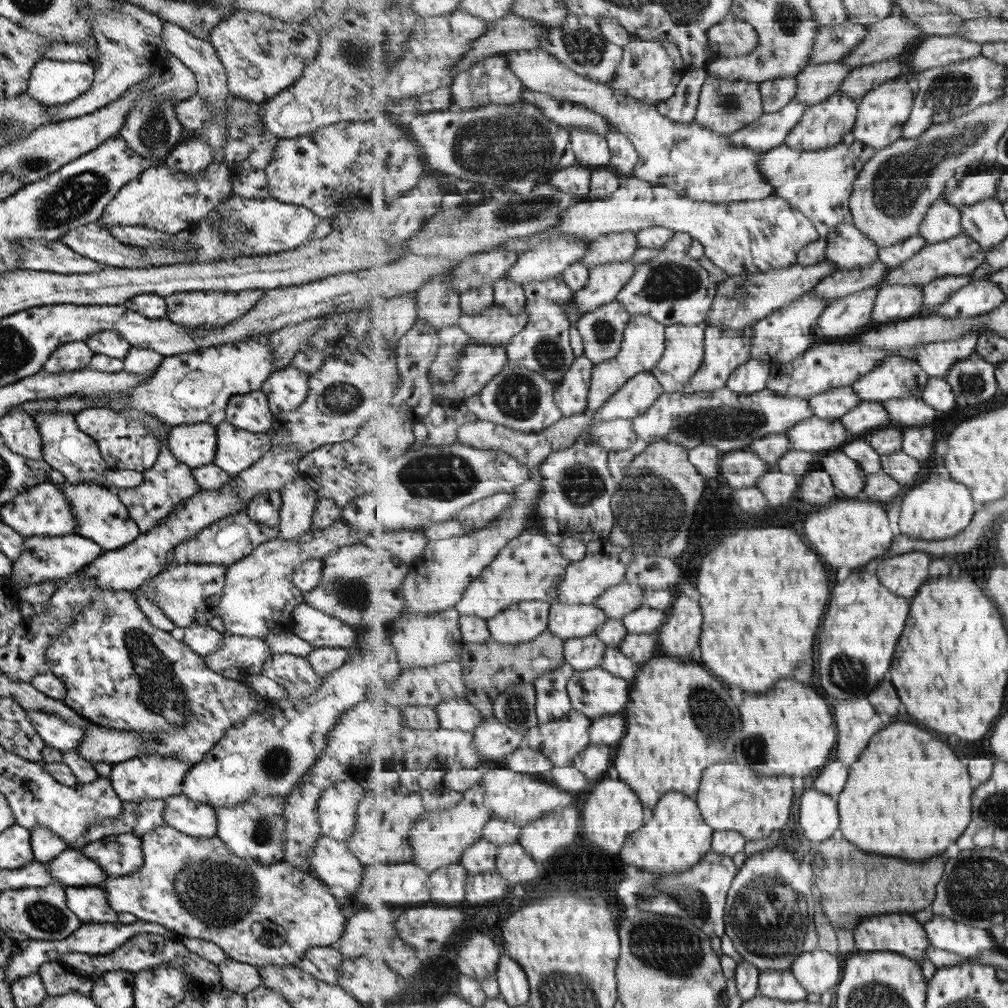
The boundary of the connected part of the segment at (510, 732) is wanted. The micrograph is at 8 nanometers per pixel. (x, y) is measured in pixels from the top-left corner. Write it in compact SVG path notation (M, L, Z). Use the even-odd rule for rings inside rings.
M493 714L481 721L472 732L475 737L475 747L486 763L509 755L526 746L526 732L516 732Z

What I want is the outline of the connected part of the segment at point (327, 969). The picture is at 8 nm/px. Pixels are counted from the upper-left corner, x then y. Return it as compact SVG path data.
M314 946L307 948L304 955L301 955L301 958L296 960L293 965L317 980L335 985L338 968L343 959L344 956L339 954L339 951L333 946Z

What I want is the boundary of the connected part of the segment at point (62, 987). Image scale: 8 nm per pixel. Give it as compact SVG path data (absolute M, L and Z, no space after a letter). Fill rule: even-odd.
M54 961L40 964L36 973L39 975L43 988L49 996L59 996L73 990L83 996L90 996L95 978L92 974L83 972L83 970L77 970Z

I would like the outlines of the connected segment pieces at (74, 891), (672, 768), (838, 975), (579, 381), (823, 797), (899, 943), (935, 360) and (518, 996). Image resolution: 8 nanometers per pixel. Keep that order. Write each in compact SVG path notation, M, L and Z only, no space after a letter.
M103 885L65 887L67 908L82 923L115 923L117 922L116 912L111 910L103 891Z
M662 652L641 666L637 678L631 684L630 702L623 714L627 716L627 736L615 747L614 755L613 766L620 779L632 786L648 813L657 806L664 794L671 791L684 792L697 800L705 769L725 760L731 762L731 752L743 734L739 708L731 704L731 696L727 688L723 688L723 682L711 676L710 670L703 663L677 659Z
M821 950L796 957L791 971L809 993L820 995L833 990L844 975L839 957Z
M586 355L574 360L556 387L556 401L564 416L581 415L588 410L594 362Z
M817 789L803 791L798 815L800 827L807 839L827 842L837 832L837 828L840 828L836 797Z
M902 910L897 913L885 913L881 915L871 915L861 920L853 930L855 940L855 948L859 951L893 951L913 960L919 964L927 960L927 948L931 946L928 932L925 930L924 924L921 923L913 914L908 914Z
M979 331L948 341L918 345L916 360L931 377L944 377L955 363L977 352Z
M505 951L499 959L497 972L489 975L482 982L482 987L488 997L502 995L513 1007L527 1005L532 991L525 969Z

